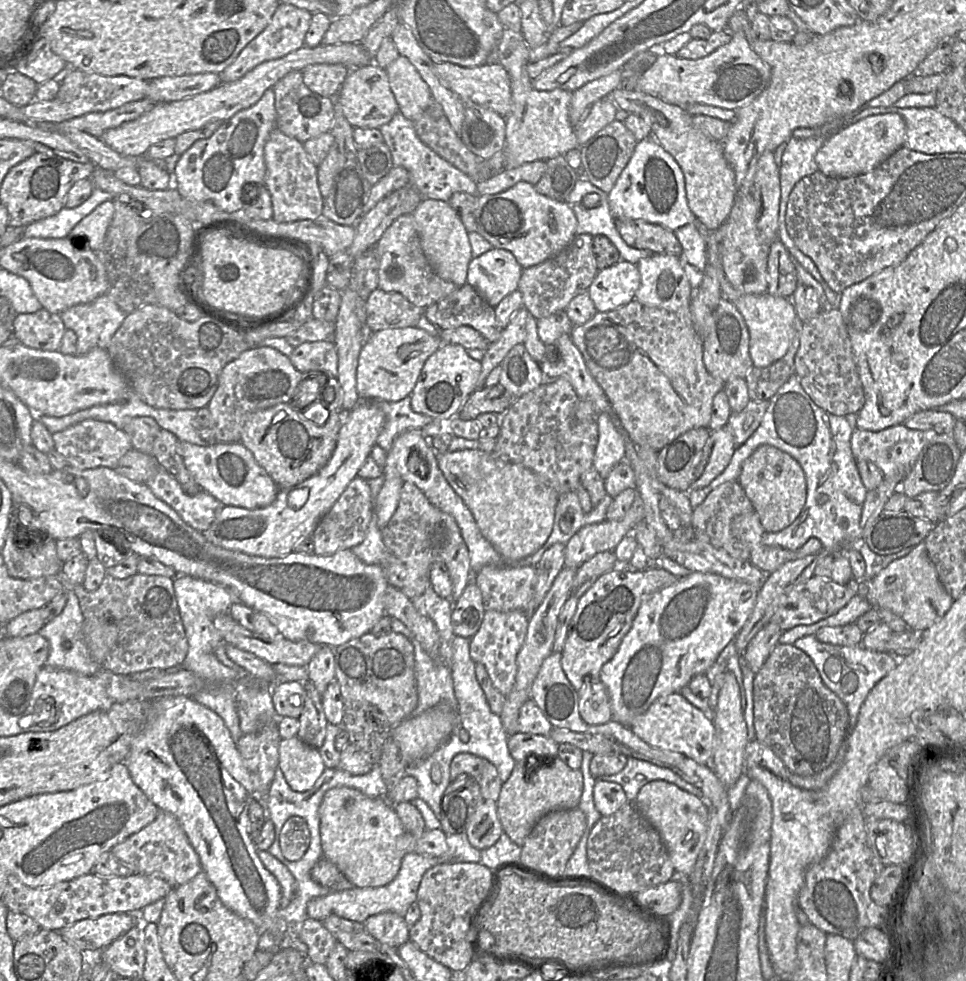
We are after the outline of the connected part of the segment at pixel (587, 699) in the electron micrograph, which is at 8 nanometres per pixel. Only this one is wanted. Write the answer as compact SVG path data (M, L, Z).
M584 677L583 686L577 691L579 696L579 713L589 725L603 725L613 719L610 696L606 686L599 681Z

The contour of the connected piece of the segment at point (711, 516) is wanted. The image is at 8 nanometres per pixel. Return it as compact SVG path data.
M737 481L725 482L713 489L705 500L693 509L690 526L697 533L697 539L726 551L736 559L747 561L750 557L749 549L732 535L730 526L734 517L752 511L755 510L741 485Z

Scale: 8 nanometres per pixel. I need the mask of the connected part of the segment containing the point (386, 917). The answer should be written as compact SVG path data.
M393 912L372 915L363 925L376 940L395 949L409 940L409 927L404 917Z

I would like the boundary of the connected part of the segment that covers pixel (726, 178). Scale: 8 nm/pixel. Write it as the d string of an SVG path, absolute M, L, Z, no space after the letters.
M620 86L611 93L611 98L619 108L617 120L621 120L620 111L625 111L629 114L639 115L646 121L650 121L651 137L676 160L683 172L686 198L691 212L708 231L718 229L727 219L736 194L735 174L725 159L722 142L708 137L697 129L692 122L693 116L682 107L668 103L648 93L626 90Z

